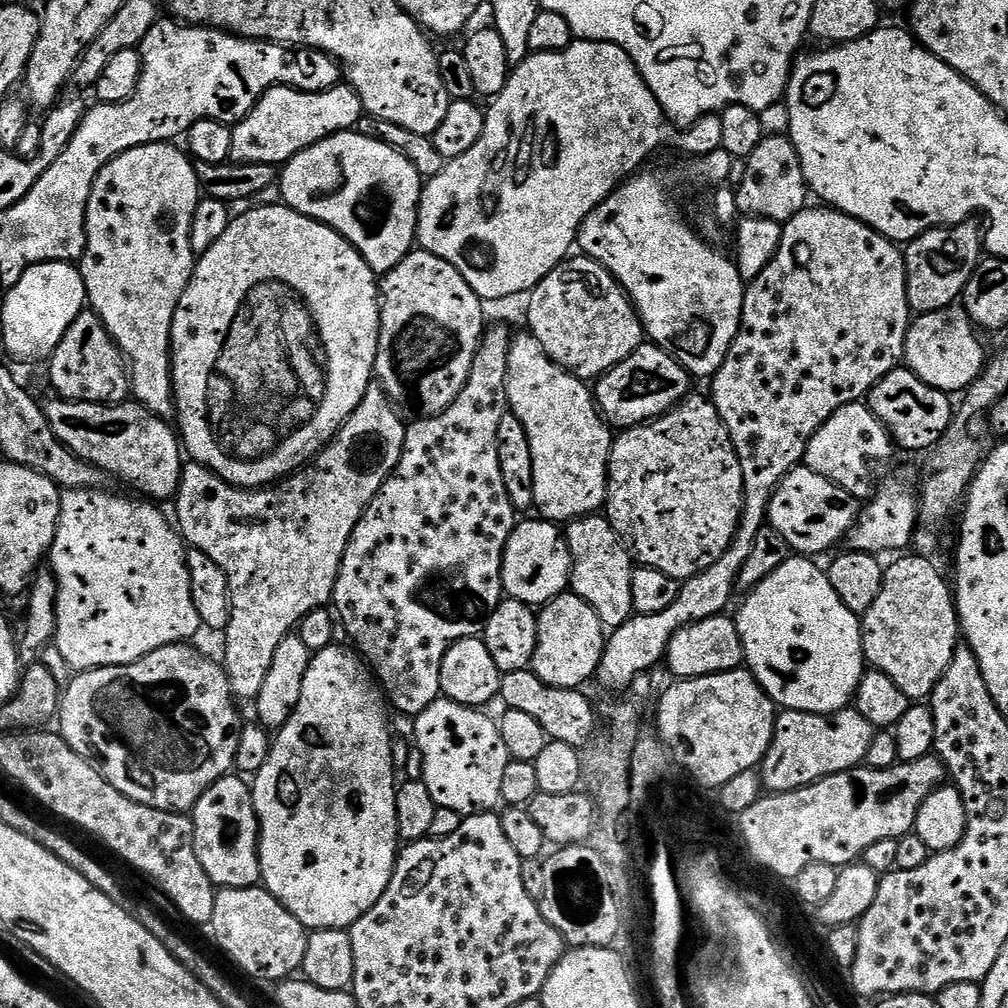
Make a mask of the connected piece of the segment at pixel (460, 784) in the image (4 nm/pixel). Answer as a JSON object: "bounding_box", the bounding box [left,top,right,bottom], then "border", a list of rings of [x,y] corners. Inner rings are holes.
{"bounding_box":[414,698,510,818],"border":[[[441,698],[426,706],[414,720],[414,747],[421,752],[426,790],[430,790],[437,808],[454,810],[462,818],[496,812],[502,804],[502,778],[510,757],[499,723],[486,713]]]}

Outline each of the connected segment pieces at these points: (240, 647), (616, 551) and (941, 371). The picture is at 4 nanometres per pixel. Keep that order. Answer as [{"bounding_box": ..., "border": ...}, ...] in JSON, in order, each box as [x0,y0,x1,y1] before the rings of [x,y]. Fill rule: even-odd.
[{"bounding_box":[174,386,405,701],"border":[[[373,386],[366,390],[366,394],[362,398],[362,402],[358,402],[354,414],[350,414],[350,418],[346,418],[346,422],[340,427],[340,431],[337,432],[332,441],[314,459],[309,460],[299,472],[294,472],[291,476],[271,486],[255,490],[251,488],[237,488],[235,484],[226,483],[223,478],[214,475],[209,468],[201,464],[188,462],[181,467],[180,488],[174,497],[174,505],[176,504],[174,520],[178,525],[178,531],[183,536],[185,545],[202,550],[202,554],[210,554],[210,558],[214,558],[214,562],[218,562],[218,566],[222,566],[222,571],[226,574],[226,582],[230,582],[232,613],[230,614],[228,627],[222,636],[222,639],[224,639],[222,663],[224,665],[224,673],[228,675],[230,690],[237,701],[255,701],[258,690],[262,690],[262,681],[265,680],[266,674],[270,670],[270,662],[274,662],[274,650],[278,650],[278,642],[282,642],[282,638],[289,636],[293,629],[299,625],[302,617],[310,614],[315,608],[325,607],[331,601],[336,589],[336,579],[342,566],[342,558],[346,554],[346,546],[354,534],[354,526],[358,526],[362,514],[368,509],[370,502],[376,497],[380,487],[388,481],[388,475],[398,466],[400,455],[404,449],[405,427],[405,421],[401,420],[400,413],[396,411],[395,404],[388,399],[388,395],[386,395],[383,388]]]},{"bounding_box":[564,515,634,629],"border":[[[607,515],[579,516],[567,525],[564,541],[572,559],[570,591],[594,609],[605,629],[622,627],[634,615],[634,594],[630,591],[634,561]]]},{"bounding_box":[903,306,986,394],"border":[[[953,306],[943,312],[925,312],[917,315],[908,325],[903,363],[931,388],[949,394],[963,393],[986,367],[984,348],[976,335],[978,329],[963,307]]]}]

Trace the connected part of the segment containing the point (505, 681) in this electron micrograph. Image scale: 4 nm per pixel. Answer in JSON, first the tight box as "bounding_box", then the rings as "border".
{"bounding_box":[498,670,598,750],"border":[[[514,670],[501,675],[498,700],[504,703],[505,709],[513,708],[522,710],[522,714],[530,714],[530,718],[535,718],[538,726],[546,730],[549,740],[566,742],[580,750],[592,740],[598,729],[597,709],[594,706],[592,709],[584,694],[575,688],[552,688],[530,670]]]}

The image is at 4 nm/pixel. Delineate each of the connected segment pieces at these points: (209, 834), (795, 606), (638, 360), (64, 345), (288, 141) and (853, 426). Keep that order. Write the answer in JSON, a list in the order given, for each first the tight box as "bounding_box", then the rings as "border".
[{"bounding_box":[190,774,261,888],"border":[[[236,774],[223,776],[198,798],[190,815],[194,826],[194,850],[212,883],[220,888],[257,887],[261,883],[260,824],[252,805],[249,781]]]},{"bounding_box":[734,554,866,714],"border":[[[799,554],[793,555],[791,558],[784,560],[782,566],[778,566],[778,570],[774,570],[774,574],[770,574],[770,578],[762,578],[762,582],[758,582],[758,586],[752,589],[743,597],[744,605],[740,608],[740,613],[735,613],[734,619],[736,629],[742,638],[742,646],[744,647],[744,664],[747,671],[755,676],[760,687],[764,689],[773,704],[781,709],[789,712],[818,712],[821,714],[831,714],[849,707],[855,701],[856,691],[862,682],[866,671],[866,661],[864,658],[864,634],[862,631],[862,620],[857,613],[850,611],[842,602],[842,598],[838,598],[838,594],[834,594],[834,586],[830,586],[827,571],[823,567],[816,565],[817,561],[812,558],[805,558]]]},{"bounding_box":[594,342,694,430],"border":[[[645,342],[638,350],[634,350],[634,354],[630,354],[630,358],[626,358],[595,381],[594,395],[605,421],[613,429],[623,430],[634,428],[638,424],[646,424],[649,420],[672,411],[685,396],[693,391],[692,384],[694,384],[693,377],[689,376],[688,371],[670,353],[664,352],[656,344]]]},{"bounding_box":[47,310,130,404],"border":[[[85,310],[66,330],[66,338],[58,342],[52,359],[47,365],[48,376],[56,387],[55,395],[65,400],[76,400],[79,404],[123,404],[130,396],[130,373],[124,355],[120,353],[119,346],[112,341],[112,335],[106,330],[100,317],[91,310]]]},{"bounding_box":[231,82,365,166],"border":[[[344,82],[325,92],[299,92],[297,88],[287,86],[272,88],[252,107],[247,118],[233,127],[231,159],[237,164],[283,166],[293,160],[302,150],[314,146],[320,140],[325,140],[326,137],[333,136],[336,132],[355,129],[363,115],[365,115],[365,110],[358,94]]]},{"bounding_box":[802,402,894,498],"border":[[[857,402],[842,406],[842,410],[834,410],[834,414],[830,414],[830,418],[818,426],[814,438],[810,438],[806,446],[802,464],[814,470],[814,474],[822,474],[822,478],[834,482],[852,496],[868,498],[874,491],[872,464],[890,459],[892,448],[894,441],[884,423],[868,409],[867,403]]]}]

